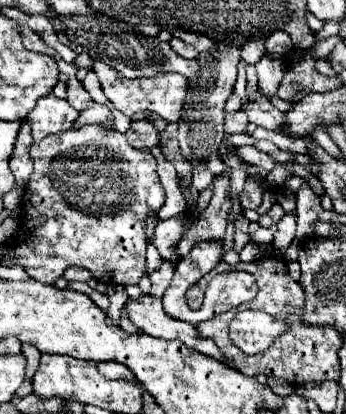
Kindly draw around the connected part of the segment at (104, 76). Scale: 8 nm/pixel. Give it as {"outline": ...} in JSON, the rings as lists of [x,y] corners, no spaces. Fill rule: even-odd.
{"outline":[[[94,60],[94,72],[96,72],[96,76],[102,84],[106,98],[128,118],[132,118],[136,112],[150,110],[150,112],[156,112],[158,116],[162,116],[168,122],[180,120],[180,112],[184,108],[184,98],[186,98],[188,88],[190,88],[186,76],[182,76],[178,72],[158,72],[152,78],[146,78],[146,80],[128,80],[116,68],[110,68],[102,60]]]}

